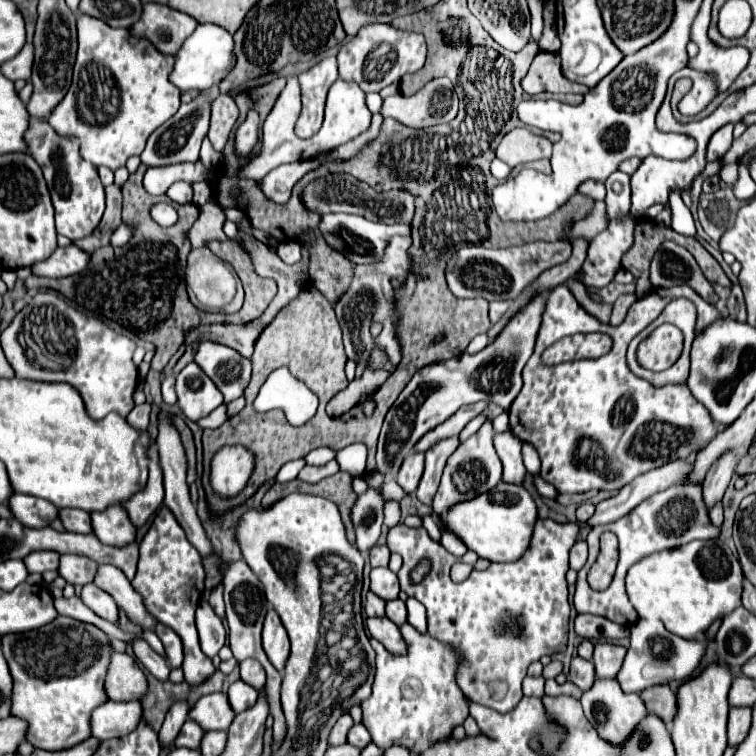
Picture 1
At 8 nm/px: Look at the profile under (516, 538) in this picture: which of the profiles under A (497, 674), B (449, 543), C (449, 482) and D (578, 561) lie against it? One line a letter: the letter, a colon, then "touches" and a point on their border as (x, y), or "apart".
A: touches (524, 554)
B: touches (454, 533)
C: touches (471, 499)
D: apart

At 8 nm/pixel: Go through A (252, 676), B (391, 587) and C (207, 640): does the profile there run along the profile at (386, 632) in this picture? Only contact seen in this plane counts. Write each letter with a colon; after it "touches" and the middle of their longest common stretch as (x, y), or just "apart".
A: apart
B: apart
C: apart

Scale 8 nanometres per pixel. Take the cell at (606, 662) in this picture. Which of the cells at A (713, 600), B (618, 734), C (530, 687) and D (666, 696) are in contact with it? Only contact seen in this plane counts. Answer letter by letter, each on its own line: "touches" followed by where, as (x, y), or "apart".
A: apart
B: touches (606, 678)
C: apart
D: apart

